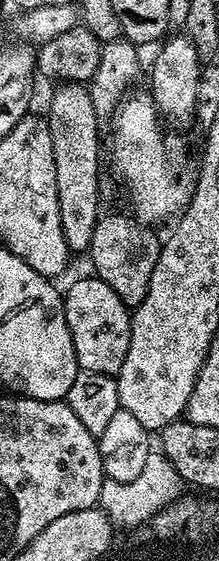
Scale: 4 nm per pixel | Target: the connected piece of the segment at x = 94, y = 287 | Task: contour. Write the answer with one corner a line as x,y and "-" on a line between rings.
89,275
80,277
68,293
63,294
66,327
70,327
70,339
74,339
74,355
77,366
85,373
117,374
126,363
126,351
130,347
130,331
132,330
132,315
129,306
114,295
101,277

